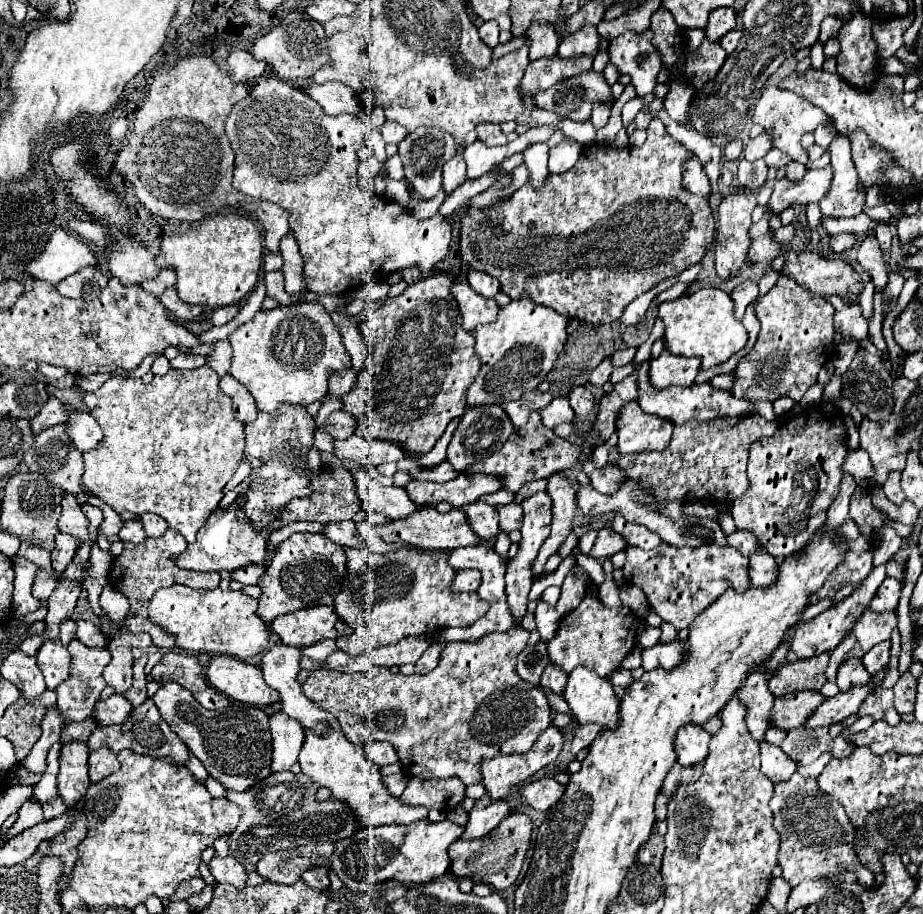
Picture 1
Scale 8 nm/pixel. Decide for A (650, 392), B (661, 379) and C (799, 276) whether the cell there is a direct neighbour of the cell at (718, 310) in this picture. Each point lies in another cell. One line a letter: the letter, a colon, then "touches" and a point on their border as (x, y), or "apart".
A: touches (664, 324)
B: touches (685, 356)
C: apart

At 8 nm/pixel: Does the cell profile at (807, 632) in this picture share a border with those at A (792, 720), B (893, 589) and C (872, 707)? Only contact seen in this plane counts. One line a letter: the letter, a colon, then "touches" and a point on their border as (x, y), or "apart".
A: apart
B: touches (877, 591)
C: apart

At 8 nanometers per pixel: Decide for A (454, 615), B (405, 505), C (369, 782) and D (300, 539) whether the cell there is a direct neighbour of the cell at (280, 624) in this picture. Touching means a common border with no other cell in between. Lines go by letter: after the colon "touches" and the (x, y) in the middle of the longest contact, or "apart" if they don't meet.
A: touches (343, 622)
B: apart
C: touches (291, 646)
D: touches (301, 608)

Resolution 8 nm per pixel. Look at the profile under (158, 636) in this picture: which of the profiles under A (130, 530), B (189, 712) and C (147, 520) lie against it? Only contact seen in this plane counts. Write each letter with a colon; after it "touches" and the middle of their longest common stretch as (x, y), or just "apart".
A: touches (134, 542)
B: apart
C: touches (158, 536)

